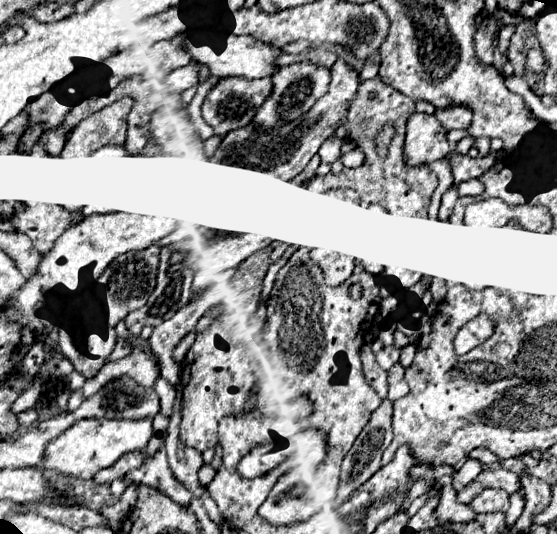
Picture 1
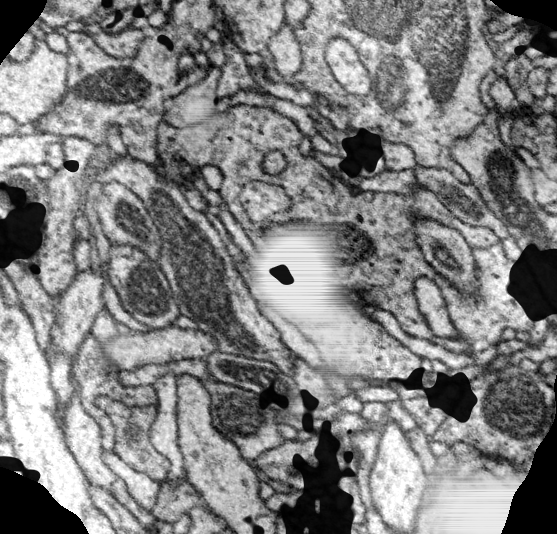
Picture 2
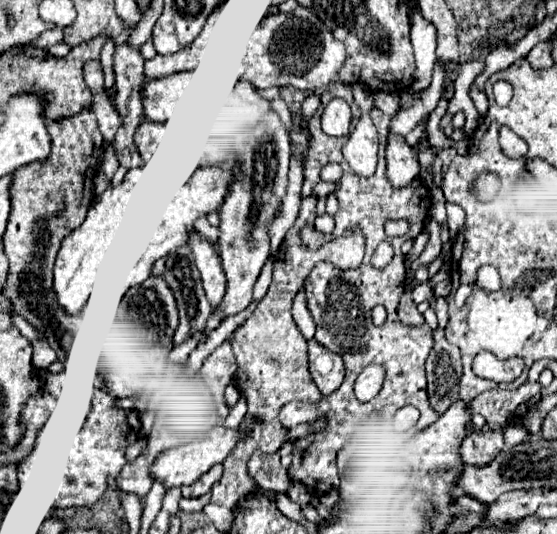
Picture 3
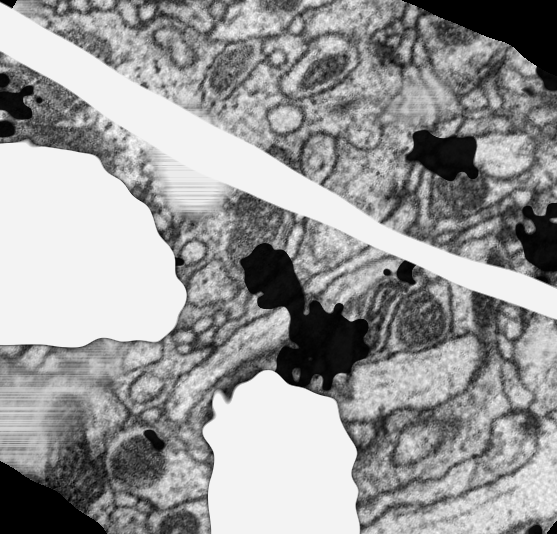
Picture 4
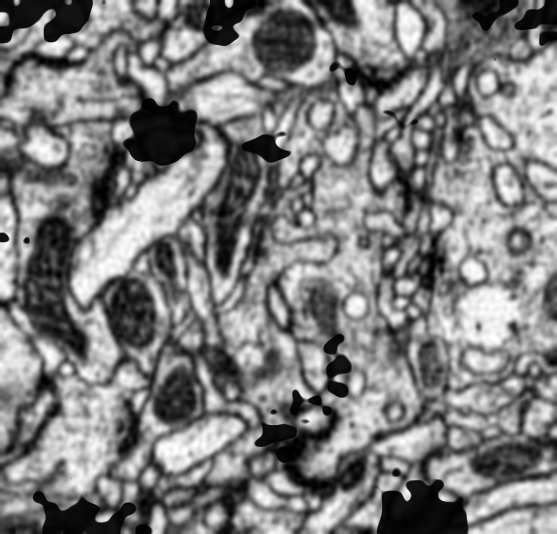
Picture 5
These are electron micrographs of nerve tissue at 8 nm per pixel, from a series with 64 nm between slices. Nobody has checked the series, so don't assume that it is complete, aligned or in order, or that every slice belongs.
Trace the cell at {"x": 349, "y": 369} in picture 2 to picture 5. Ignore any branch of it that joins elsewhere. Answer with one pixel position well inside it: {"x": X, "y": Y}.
{"x": 265, "y": 364}

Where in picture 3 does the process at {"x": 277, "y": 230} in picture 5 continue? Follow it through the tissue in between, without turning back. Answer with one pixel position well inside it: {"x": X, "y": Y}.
{"x": 313, "y": 238}

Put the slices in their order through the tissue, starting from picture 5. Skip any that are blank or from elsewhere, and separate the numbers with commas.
5, 3, 4, 1, 2

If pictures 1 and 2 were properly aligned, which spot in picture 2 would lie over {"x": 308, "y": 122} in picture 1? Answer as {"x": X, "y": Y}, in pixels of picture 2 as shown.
{"x": 172, "y": 221}

